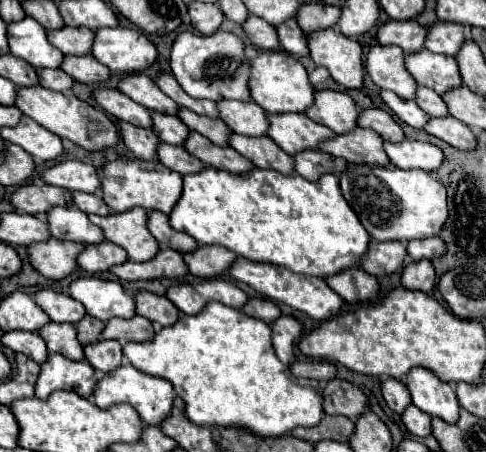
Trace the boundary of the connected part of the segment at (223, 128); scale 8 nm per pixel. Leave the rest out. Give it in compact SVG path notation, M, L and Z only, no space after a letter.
M180 108L178 118L194 132L206 136L210 142L216 142L216 146L228 146L228 138L232 136L232 130L228 130L228 126L220 120L220 118L208 118L208 116L200 116L194 114L188 108Z

